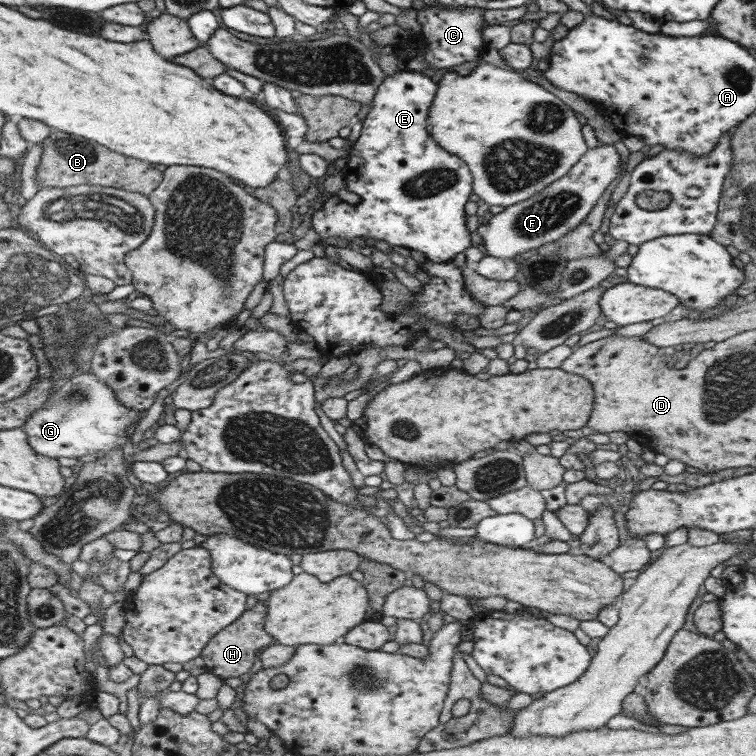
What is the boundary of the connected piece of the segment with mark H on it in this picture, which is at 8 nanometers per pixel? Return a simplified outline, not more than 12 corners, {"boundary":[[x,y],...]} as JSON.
{"boundary":[[267,604],[247,608],[201,653],[222,680],[248,673],[275,643]]}

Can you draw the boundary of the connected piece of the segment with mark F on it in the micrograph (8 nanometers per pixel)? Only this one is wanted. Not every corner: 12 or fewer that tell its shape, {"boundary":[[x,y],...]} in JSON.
{"boundary":[[589,148],[566,177],[474,234],[509,260],[580,225],[627,164]]}

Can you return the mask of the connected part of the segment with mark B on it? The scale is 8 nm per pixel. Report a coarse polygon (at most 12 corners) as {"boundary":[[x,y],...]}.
{"boundary":[[54,130],[40,189],[98,186],[150,194],[163,172]]}

